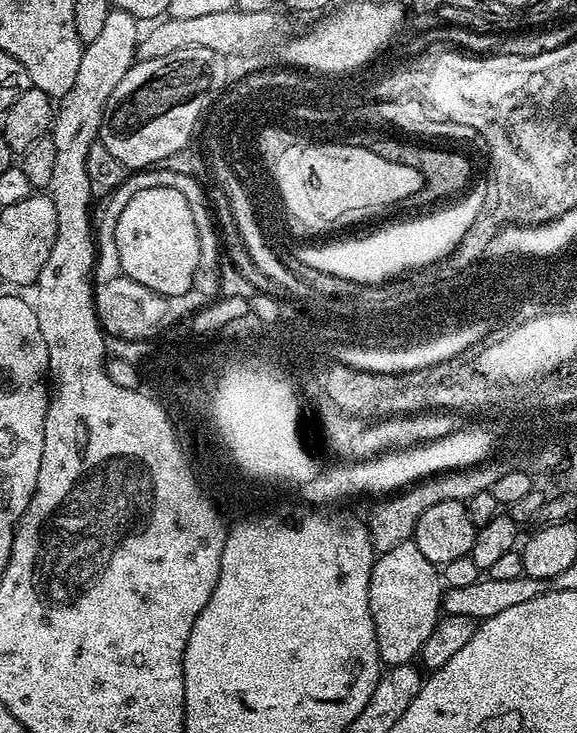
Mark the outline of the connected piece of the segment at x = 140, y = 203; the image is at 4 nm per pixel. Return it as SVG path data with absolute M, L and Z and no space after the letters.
M173 188L139 190L117 224L118 258L126 276L163 296L186 294L199 265L199 238L190 202Z

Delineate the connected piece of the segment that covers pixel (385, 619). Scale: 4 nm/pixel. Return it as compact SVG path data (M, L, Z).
M415 539L407 540L377 555L375 562L372 564L372 573L370 574L370 582L368 583L368 593L370 594L370 614L374 618L374 630L376 631L376 641L380 647L380 659L385 665L393 664L409 664L415 661L420 655L422 646L426 642L426 638L430 638L430 634L434 630L436 621L442 616L442 576L438 571L437 565L430 562L430 558L426 558L426 554L422 554L422 550L418 550Z

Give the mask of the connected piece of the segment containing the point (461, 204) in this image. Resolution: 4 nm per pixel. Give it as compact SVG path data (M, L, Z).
M475 190L461 195L459 199L452 202L449 208L439 208L432 210L432 220L424 220L419 214L413 215L412 220L400 220L397 224L388 224L385 228L380 228L377 232L372 232L369 236L360 236L357 240L332 240L329 244L318 244L313 248L308 244L305 248L300 248L296 252L297 258L304 262L308 268L313 268L324 278L335 278L337 281L358 283L359 280L380 280L382 276L391 275L400 271L401 268L408 268L413 264L425 264L427 260L440 264L445 257L455 251L462 238L474 224L478 215L478 210L482 207L482 200L478 198Z

